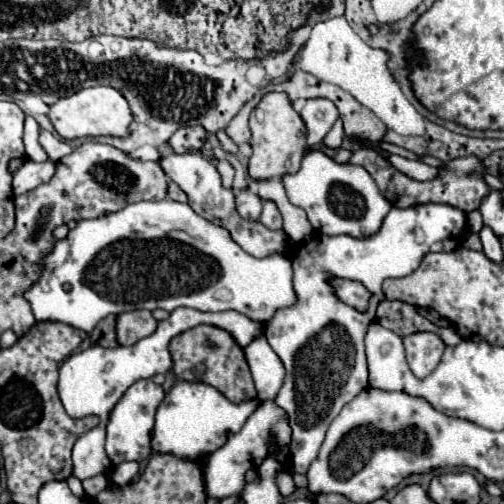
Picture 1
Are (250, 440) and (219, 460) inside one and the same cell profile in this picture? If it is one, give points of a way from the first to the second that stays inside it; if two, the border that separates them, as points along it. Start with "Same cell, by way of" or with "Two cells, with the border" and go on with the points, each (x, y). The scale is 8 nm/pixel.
Same cell, by way of (235, 449)

